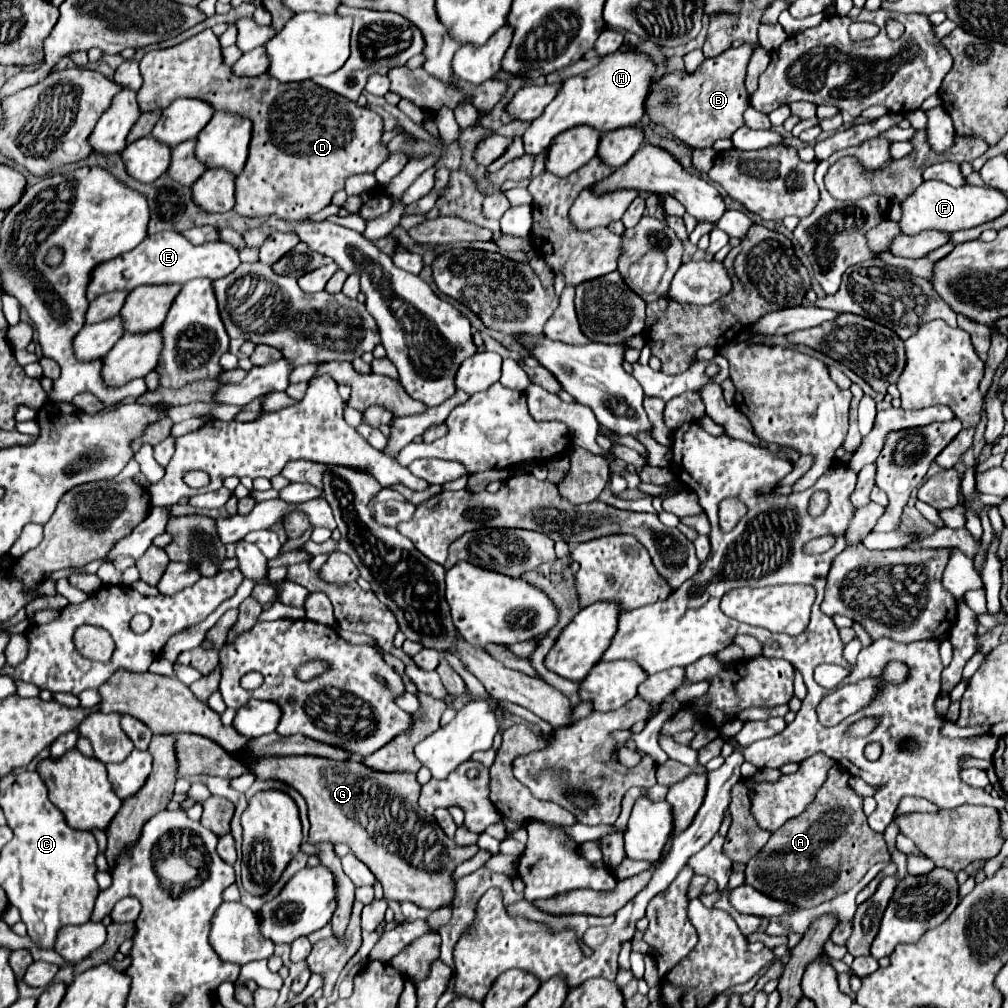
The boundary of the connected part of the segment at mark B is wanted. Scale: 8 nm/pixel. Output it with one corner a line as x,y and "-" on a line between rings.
750,43
730,47
718,57
704,59
694,73
682,69
666,73
662,79
652,81
650,93
644,103
646,115
654,125
664,127
676,139
688,143
694,149
710,147
716,139
728,139
738,127
744,125
742,113
748,105
744,77
752,51
754,45

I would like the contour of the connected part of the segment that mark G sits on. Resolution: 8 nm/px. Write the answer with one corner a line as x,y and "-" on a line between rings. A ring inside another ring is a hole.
300,755
300,757
264,757
264,759
250,759
246,757
246,761
252,765
252,771
256,773
258,779
280,779
280,781
286,781
290,787
298,789
306,803
308,803
308,819
310,819
310,843
320,843
320,841
328,841
328,843
346,843
352,853
374,873
374,877
382,883
384,887
384,897
386,899
394,899
394,901
412,901
416,903
418,907
424,907
424,909
440,909
442,905
450,903
452,897
454,897
454,883
450,879
450,873
454,871
456,865
460,865
462,861
468,861
472,859
476,853
478,853
478,845
464,845
464,847
458,847
454,843
454,839
446,837
444,831
436,825
436,819
428,813
424,813
420,807
418,807
418,797
420,797
420,785
416,781
416,775
414,773
376,773
368,767
364,767
362,763
356,763
356,761
332,761
332,759
324,759
324,757
308,757
308,755

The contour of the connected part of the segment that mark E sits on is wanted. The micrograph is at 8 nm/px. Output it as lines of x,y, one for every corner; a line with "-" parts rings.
160,231
160,233
148,235
136,249
122,253
120,257
106,261
104,265
98,265
96,271
92,271
94,275
88,285
86,297
88,297
88,301
92,301
102,293
132,291
140,285
170,285
170,283
184,285
198,277
216,281
216,279
232,273
238,265
240,265
238,251
224,241
192,245
190,241
186,241
184,235
180,235
176,231

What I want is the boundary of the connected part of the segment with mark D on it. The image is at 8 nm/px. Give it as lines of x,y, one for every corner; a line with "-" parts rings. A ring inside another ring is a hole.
204,29
202,33
190,37
188,41
150,51
140,61
140,71
144,77
144,85
138,91
140,111
166,109
174,99
192,97
206,101
216,111
238,113
252,121
252,141
250,141
250,157
244,167
240,179
236,179
236,205
234,211
244,217
264,217
278,215
284,221
308,221
314,213
322,211
332,203
336,191
344,189
344,181
356,173
374,173
376,167
388,157
388,149
380,143
382,137
382,117
372,109
362,109
356,103
322,89
314,81
302,83
280,83
272,81
272,77
236,77
228,65
222,61
218,37
212,29

